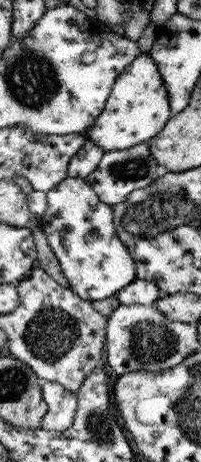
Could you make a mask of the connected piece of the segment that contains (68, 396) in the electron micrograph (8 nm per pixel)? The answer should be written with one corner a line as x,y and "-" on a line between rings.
45,381
43,393
50,411
44,416
41,428
55,432
69,429
78,408
76,392
65,389
57,382

